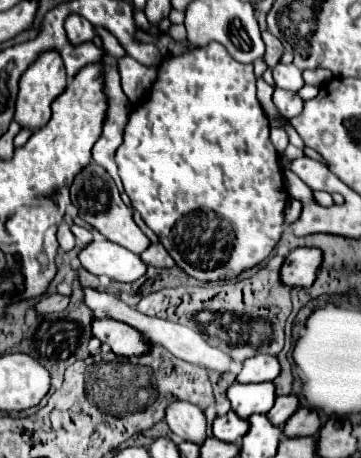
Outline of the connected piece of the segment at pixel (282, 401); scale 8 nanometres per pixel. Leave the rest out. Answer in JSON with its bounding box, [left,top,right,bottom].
[266,396,300,426]

